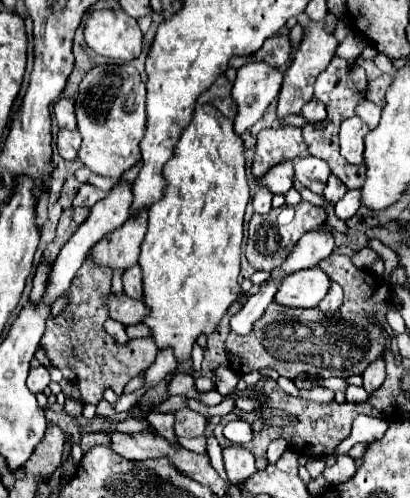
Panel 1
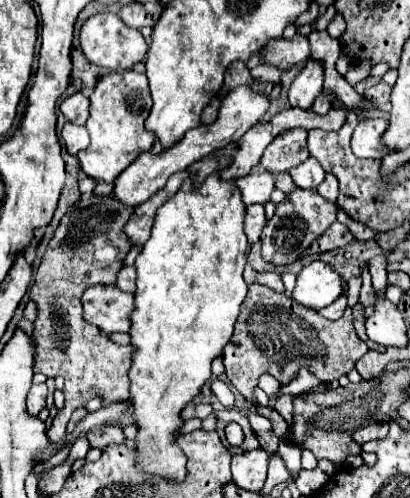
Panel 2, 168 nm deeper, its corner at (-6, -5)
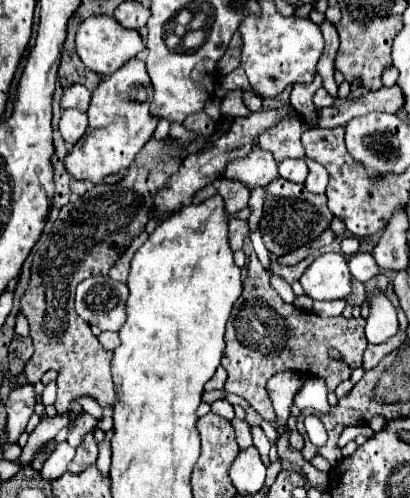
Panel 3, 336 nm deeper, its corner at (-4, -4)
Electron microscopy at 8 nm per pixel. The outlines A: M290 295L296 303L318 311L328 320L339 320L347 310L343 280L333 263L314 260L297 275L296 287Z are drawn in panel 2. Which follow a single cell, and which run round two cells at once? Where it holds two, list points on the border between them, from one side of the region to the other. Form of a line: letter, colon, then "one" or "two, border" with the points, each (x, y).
A: two, border (343, 293), (324, 307), (316, 310)

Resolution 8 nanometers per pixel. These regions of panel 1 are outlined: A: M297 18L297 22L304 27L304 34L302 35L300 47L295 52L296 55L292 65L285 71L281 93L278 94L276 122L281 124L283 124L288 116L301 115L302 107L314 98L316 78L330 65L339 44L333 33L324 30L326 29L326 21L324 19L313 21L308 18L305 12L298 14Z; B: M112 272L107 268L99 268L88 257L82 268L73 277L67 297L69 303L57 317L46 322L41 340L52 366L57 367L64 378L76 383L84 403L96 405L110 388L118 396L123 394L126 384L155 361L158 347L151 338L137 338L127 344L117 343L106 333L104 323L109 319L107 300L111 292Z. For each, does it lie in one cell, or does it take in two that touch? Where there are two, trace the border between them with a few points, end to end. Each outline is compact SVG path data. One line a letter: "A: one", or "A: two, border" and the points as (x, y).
A: one
B: one

